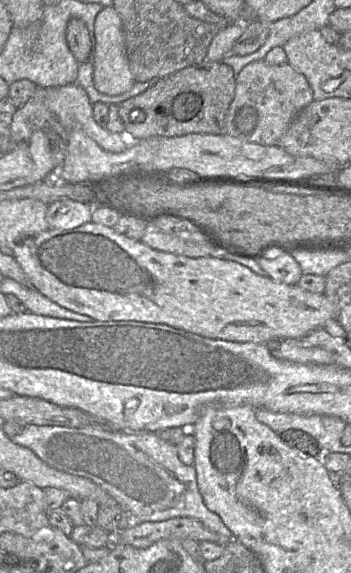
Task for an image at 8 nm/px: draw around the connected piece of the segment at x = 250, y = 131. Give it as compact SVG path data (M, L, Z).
M264 60L251 62L237 75L225 134L260 145L277 145L293 119L312 101L313 91L307 79L290 64L268 65Z

